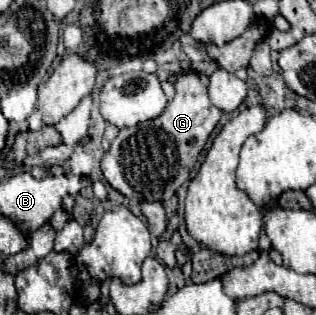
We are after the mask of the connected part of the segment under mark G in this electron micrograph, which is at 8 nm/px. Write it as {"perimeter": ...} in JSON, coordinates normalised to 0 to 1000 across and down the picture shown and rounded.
{"perimeter":[[[570,235],[551,273],[557,305],[532,324],[525,349],[487,381],[386,406],[323,502],[329,565],[361,603],[411,635],[532,641],[557,622],[563,597],[601,565],[633,476],[703,368],[703,356],[658,317],[652,267],[627,235]]]}

